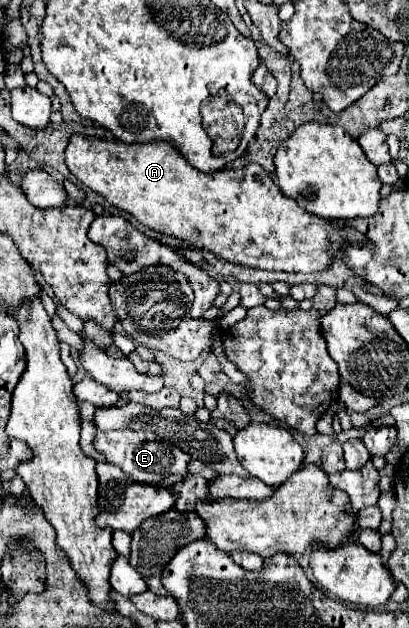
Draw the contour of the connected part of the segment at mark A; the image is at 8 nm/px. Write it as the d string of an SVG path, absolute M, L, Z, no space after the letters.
M72 135L66 149L66 165L84 185L106 197L114 207L134 215L142 225L184 239L188 245L198 249L208 249L236 265L286 273L320 273L330 267L334 255L342 251L348 241L366 241L362 233L350 231L350 227L336 225L328 219L318 219L316 215L302 211L298 203L282 195L278 185L258 163L248 163L240 169L202 173L196 171L186 157L166 141L128 145L122 141Z

